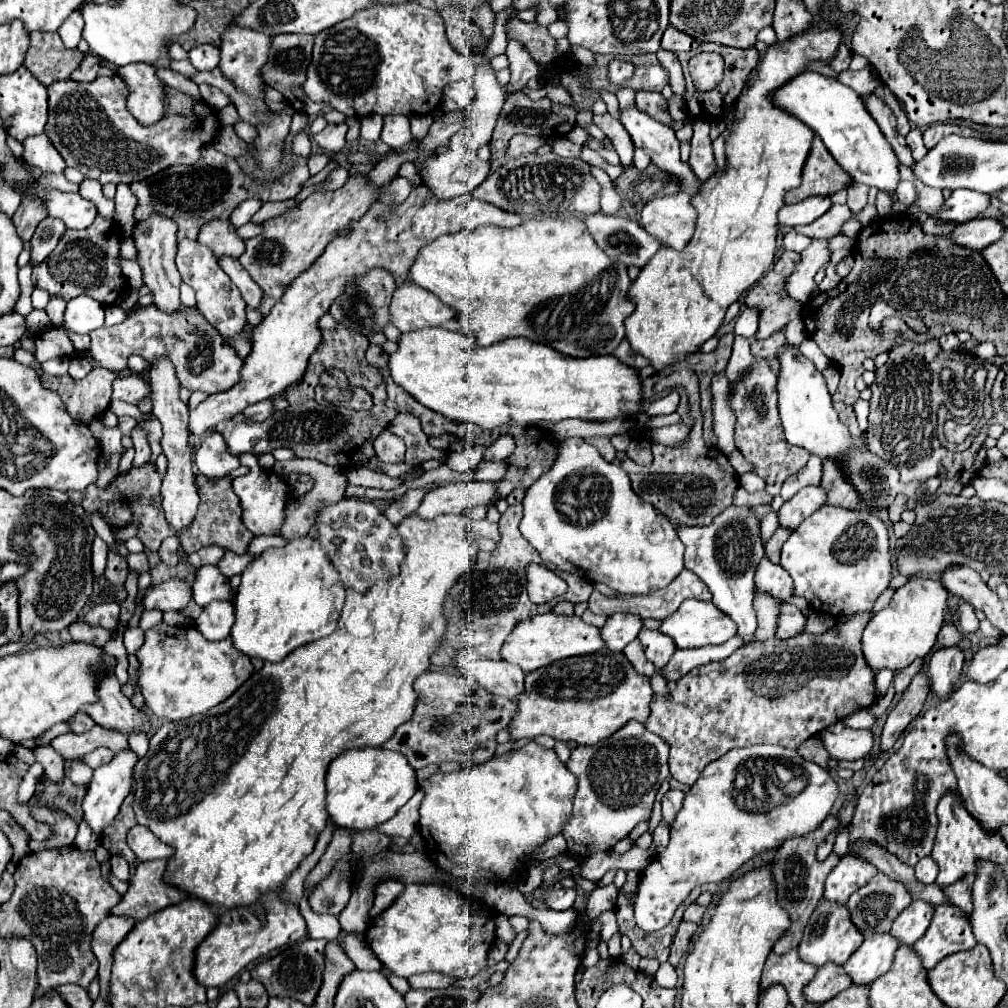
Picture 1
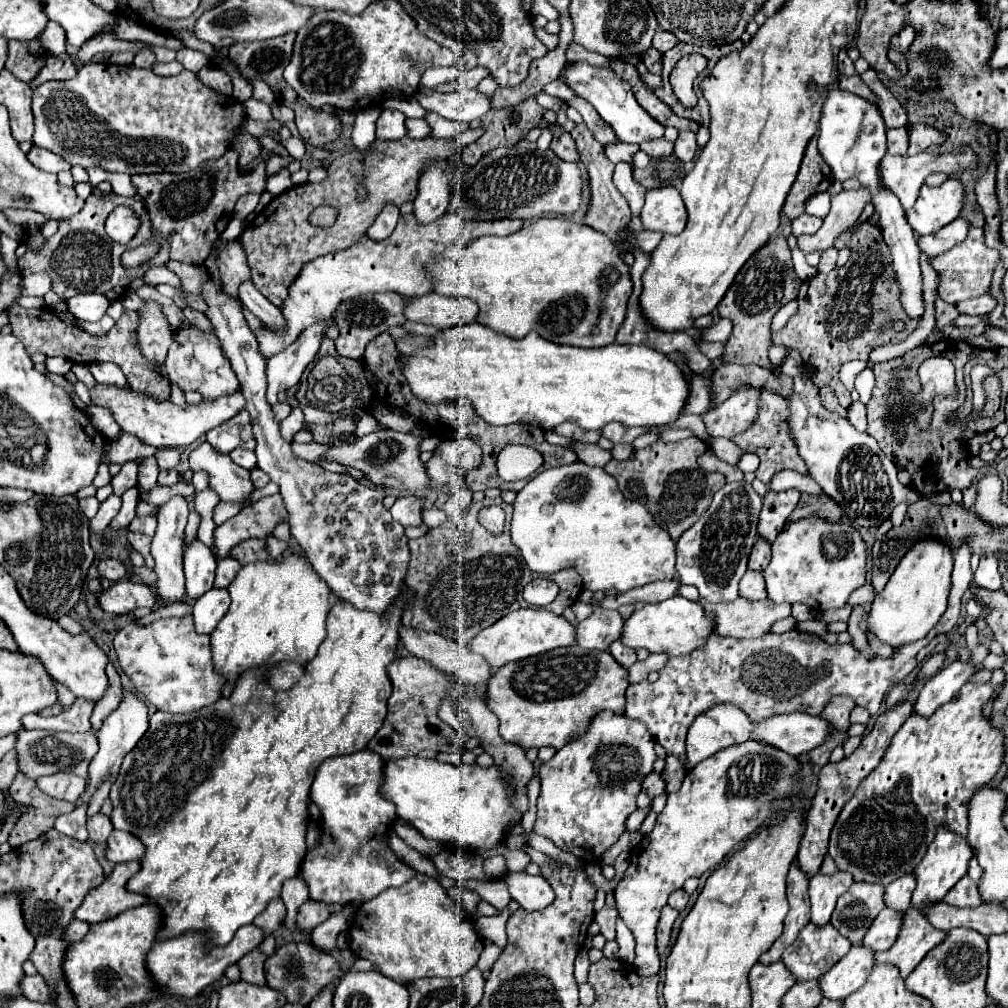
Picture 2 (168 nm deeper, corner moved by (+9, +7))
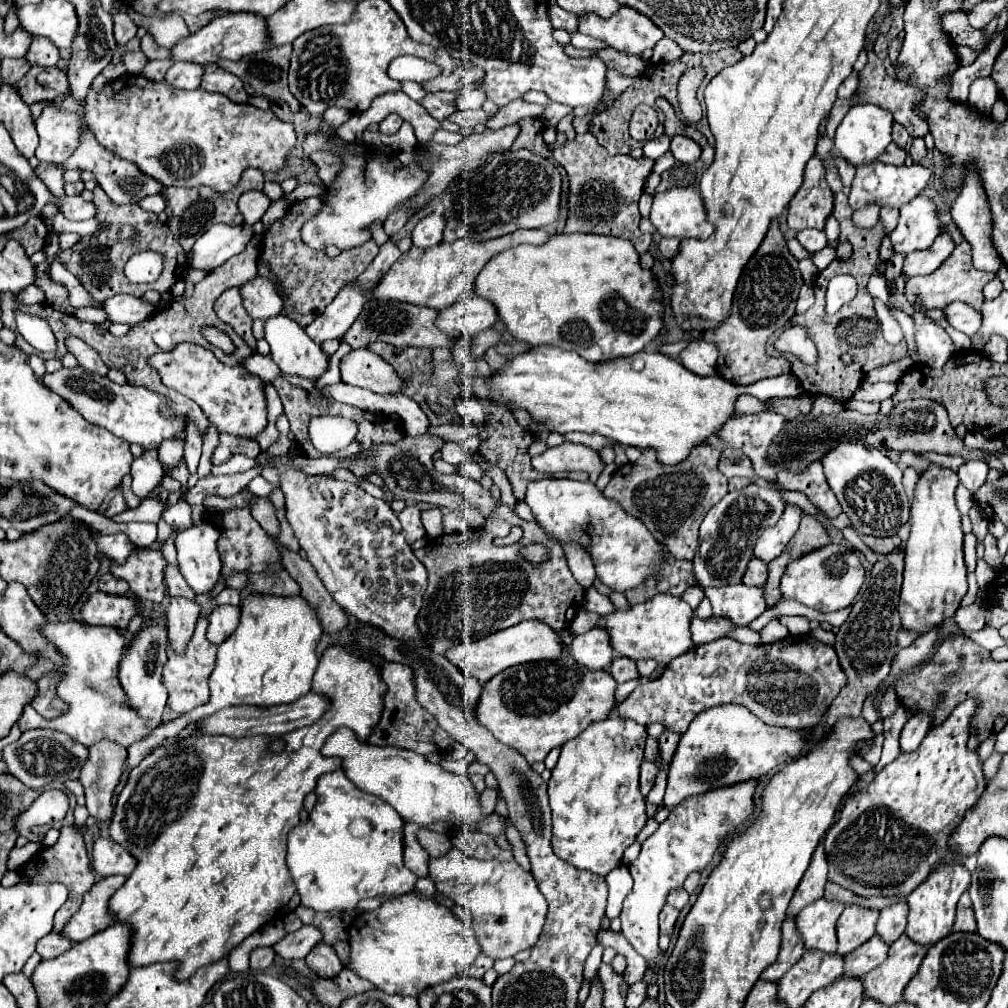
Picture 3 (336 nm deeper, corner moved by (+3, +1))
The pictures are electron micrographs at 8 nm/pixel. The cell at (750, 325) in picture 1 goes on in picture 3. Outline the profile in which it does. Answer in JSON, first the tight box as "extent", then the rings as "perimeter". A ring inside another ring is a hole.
{"extent":[679,339,719,375],"perimeter":[[[705,339],[691,341],[679,353],[679,361],[683,363],[683,367],[695,375],[713,375],[717,357],[719,357],[719,347]]]}

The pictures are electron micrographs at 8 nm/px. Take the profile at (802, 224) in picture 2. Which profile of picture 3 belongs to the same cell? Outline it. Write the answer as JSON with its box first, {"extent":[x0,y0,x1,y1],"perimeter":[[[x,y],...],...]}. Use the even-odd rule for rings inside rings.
{"extent":[797,229,827,251],"perimeter":[[[803,229],[797,233],[797,239],[809,251],[821,251],[827,245],[825,231],[819,231],[819,229]]]}

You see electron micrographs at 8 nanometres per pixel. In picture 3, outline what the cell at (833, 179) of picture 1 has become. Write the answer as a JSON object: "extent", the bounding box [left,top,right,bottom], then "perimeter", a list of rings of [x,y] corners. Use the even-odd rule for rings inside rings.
{"extent":[789,155,833,231],"perimeter":[[[815,155],[805,167],[805,181],[789,203],[789,229],[801,231],[807,227],[823,229],[825,219],[833,211],[833,191],[825,181],[823,161]]]}

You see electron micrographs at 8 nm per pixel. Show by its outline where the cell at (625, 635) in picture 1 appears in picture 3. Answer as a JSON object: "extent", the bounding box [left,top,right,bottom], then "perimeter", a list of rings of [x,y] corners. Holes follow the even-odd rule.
{"extent":[571,627,615,669],"perimeter":[[[593,627],[587,633],[573,637],[571,653],[575,661],[587,665],[589,669],[609,669],[615,651],[609,631],[603,627]]]}

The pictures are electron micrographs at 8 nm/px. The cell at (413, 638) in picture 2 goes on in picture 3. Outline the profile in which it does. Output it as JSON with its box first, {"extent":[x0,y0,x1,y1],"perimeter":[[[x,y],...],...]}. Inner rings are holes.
{"extent":[279,463,427,643],"perimeter":[[[283,463],[279,469],[281,491],[287,501],[287,521],[299,539],[301,549],[315,567],[319,579],[331,597],[353,617],[373,627],[379,627],[389,637],[417,643],[421,637],[415,617],[421,609],[421,599],[427,589],[427,571],[405,541],[401,523],[387,501],[375,499],[359,485],[339,481],[331,475],[305,475],[293,463]]]}

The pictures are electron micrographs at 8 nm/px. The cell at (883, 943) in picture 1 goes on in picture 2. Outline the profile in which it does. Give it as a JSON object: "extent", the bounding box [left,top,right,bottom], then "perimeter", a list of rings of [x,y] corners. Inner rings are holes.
{"extent":[819,945,875,1001],"perimeter":[[[853,945],[851,951],[819,979],[823,997],[843,1001],[847,995],[857,991],[873,969],[873,955],[875,951]]]}

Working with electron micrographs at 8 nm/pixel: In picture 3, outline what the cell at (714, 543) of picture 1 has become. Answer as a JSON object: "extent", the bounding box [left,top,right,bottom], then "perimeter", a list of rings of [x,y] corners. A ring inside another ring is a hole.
{"extent":[693,485,785,591],"perimeter":[[[747,485],[739,491],[727,493],[711,511],[705,515],[699,533],[699,547],[693,557],[693,575],[697,579],[697,587],[703,591],[709,587],[727,587],[737,585],[743,579],[749,559],[753,557],[753,547],[763,529],[775,525],[785,509],[785,501],[773,489],[763,489]]]}

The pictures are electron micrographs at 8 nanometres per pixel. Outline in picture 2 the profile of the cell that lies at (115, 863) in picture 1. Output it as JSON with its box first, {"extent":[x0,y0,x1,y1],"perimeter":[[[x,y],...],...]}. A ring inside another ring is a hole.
{"extent":[87,813,113,845],"perimeter":[[[97,813],[97,815],[93,815],[93,817],[87,819],[87,831],[89,831],[89,839],[105,845],[109,833],[113,831],[113,825],[111,825],[111,821],[107,819],[107,815]]]}

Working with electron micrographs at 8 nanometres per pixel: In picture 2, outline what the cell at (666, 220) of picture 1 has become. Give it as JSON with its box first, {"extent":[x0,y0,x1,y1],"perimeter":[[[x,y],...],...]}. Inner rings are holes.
{"extent":[641,187,687,235],"perimeter":[[[659,187],[649,189],[641,211],[643,227],[649,231],[661,231],[677,235],[687,225],[687,209],[677,189]]]}

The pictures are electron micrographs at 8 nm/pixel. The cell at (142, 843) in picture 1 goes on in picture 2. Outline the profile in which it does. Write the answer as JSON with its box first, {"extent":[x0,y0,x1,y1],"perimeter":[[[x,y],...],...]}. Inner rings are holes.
{"extent":[105,831,145,863],"perimeter":[[[113,831],[107,839],[105,847],[105,859],[111,863],[127,863],[127,861],[139,861],[145,853],[145,847],[135,835],[125,831]]]}

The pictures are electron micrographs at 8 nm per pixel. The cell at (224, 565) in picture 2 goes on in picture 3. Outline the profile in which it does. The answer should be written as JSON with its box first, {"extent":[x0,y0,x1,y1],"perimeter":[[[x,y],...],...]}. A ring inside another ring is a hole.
{"extent":[215,589,239,605],"perimeter":[[[223,589],[221,593],[215,595],[215,601],[217,605],[223,605],[223,603],[231,603],[231,605],[239,605],[239,591],[237,589]]]}

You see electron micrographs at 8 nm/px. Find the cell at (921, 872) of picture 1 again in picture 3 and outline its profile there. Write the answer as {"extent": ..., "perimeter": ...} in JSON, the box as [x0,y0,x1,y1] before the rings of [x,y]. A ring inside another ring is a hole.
{"extent":[877,901,909,943],"perimeter":[[[905,901],[891,903],[889,907],[885,907],[877,921],[877,935],[883,937],[887,943],[899,939],[899,935],[905,931],[907,925],[907,909],[909,905]]]}

